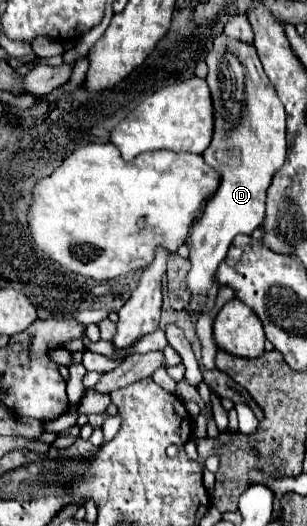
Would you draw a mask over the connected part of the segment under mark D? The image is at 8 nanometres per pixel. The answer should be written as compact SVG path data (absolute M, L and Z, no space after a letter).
M219 35L215 37L213 49L207 55L207 67L209 67L207 83L209 83L211 99L213 99L215 129L213 129L213 141L203 153L203 159L221 175L221 183L219 183L219 189L209 197L203 215L193 221L187 241L185 241L185 245L189 247L189 261L191 261L191 269L187 273L187 291L191 299L201 299L199 315L207 315L215 307L217 293L221 289L221 285L215 279L215 273L221 261L225 259L231 241L237 235L251 235L263 223L265 193L271 183L271 177L281 169L285 161L285 149L287 149L285 147L285 109L261 67L255 47L249 43L233 41L225 35Z

